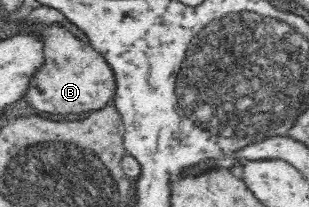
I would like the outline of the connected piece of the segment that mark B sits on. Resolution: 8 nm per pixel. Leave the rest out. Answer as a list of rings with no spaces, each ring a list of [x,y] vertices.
[[[58,23],[51,26],[37,25],[30,31],[40,34],[44,40],[44,65],[34,74],[24,96],[35,110],[51,114],[81,114],[99,110],[112,103],[116,78],[101,53]]]

